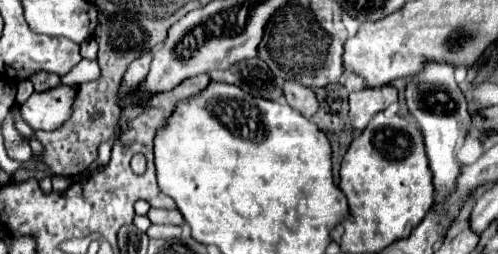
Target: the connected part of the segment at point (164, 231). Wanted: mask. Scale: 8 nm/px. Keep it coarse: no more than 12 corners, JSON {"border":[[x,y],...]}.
{"border":[[152,224],[146,232],[150,238],[178,238],[180,226]]}

